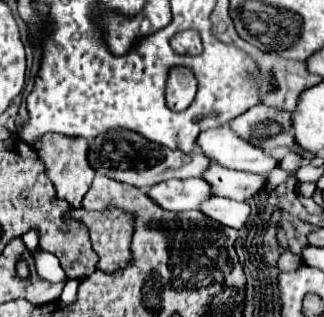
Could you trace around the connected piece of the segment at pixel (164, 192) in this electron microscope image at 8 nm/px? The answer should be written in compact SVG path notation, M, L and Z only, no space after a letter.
M200 178L166 180L162 184L150 186L146 194L160 208L180 212L180 210L196 210L198 204L202 204L202 200L210 198L210 186Z

